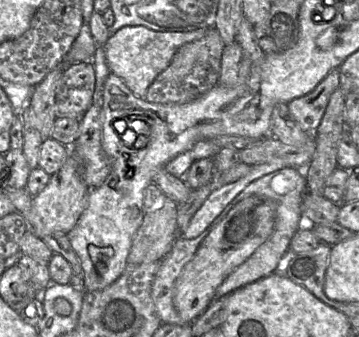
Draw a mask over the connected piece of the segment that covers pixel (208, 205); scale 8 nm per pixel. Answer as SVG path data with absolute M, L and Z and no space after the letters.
M284 162L256 164L251 166L251 170L246 176L235 182L217 187L195 213L181 237L184 239L198 237L251 182L285 167L288 165Z

